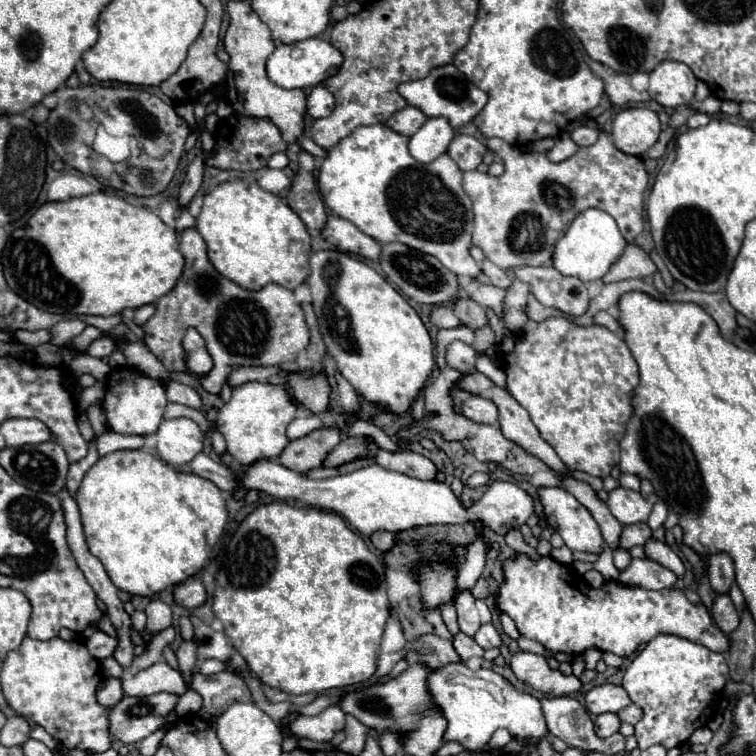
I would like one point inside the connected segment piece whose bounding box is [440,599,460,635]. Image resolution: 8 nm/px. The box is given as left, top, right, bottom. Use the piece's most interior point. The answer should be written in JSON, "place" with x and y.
{"place":[448,610]}

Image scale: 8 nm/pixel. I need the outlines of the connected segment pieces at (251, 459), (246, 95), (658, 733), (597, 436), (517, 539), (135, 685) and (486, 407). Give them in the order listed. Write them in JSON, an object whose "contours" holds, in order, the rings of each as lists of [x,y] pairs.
{"contours":[[[[242,383],[232,391],[232,397],[218,411],[218,431],[226,439],[226,451],[238,459],[244,467],[252,465],[260,459],[276,459],[280,451],[288,445],[286,427],[296,419],[300,403],[292,399],[292,391],[284,385],[270,383]]],[[[228,1],[230,27],[224,37],[224,49],[230,55],[230,75],[234,79],[232,95],[228,95],[230,105],[240,115],[250,117],[270,117],[272,123],[280,129],[286,143],[296,143],[304,133],[304,115],[306,115],[306,93],[302,89],[282,89],[266,77],[266,57],[274,51],[274,41],[270,39],[270,29],[260,21],[248,1]]],[[[676,635],[654,637],[630,663],[622,681],[632,703],[644,711],[644,717],[634,725],[638,747],[644,751],[658,743],[672,749],[686,743],[690,735],[698,727],[704,727],[714,715],[726,681],[728,665],[722,653],[714,653],[700,643]]],[[[548,317],[540,323],[536,323],[532,329],[528,329],[524,333],[524,337],[520,341],[516,341],[514,345],[514,351],[510,353],[502,353],[502,361],[500,361],[504,373],[506,373],[506,391],[530,413],[530,419],[532,423],[536,425],[536,429],[540,431],[540,437],[550,445],[554,447],[556,455],[562,459],[562,463],[568,467],[568,469],[578,469],[578,471],[584,471],[588,475],[594,475],[594,477],[608,477],[612,467],[618,465],[618,459],[620,459],[620,439],[624,437],[624,431],[626,431],[626,423],[628,423],[628,415],[632,415],[632,405],[630,405],[630,395],[634,391],[634,387],[638,385],[638,365],[634,361],[634,357],[630,355],[630,349],[626,347],[624,339],[618,337],[616,333],[612,333],[610,329],[602,327],[602,325],[588,325],[588,327],[580,327],[572,321],[568,321],[566,317]]],[[[512,529],[512,531],[506,533],[506,543],[508,543],[508,547],[512,547],[516,553],[520,553],[520,555],[528,555],[532,561],[542,559],[542,555],[540,555],[534,547],[530,547],[530,545],[522,539],[520,531],[516,531],[516,529]]],[[[160,661],[148,669],[142,669],[132,679],[124,677],[122,687],[124,687],[124,693],[132,697],[146,697],[160,691],[178,695],[178,679],[182,679],[182,675],[176,669],[172,669],[168,663]]],[[[470,397],[468,401],[462,403],[460,415],[468,415],[474,423],[496,423],[498,421],[498,409],[492,401],[482,399],[482,397]]]]}

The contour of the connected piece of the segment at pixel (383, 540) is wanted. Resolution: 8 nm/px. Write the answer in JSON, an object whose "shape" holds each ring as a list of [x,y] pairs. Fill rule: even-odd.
{"shape":[[[378,531],[378,533],[374,533],[370,539],[372,539],[374,547],[376,547],[376,549],[380,549],[380,551],[388,551],[388,549],[394,545],[394,533]]]}

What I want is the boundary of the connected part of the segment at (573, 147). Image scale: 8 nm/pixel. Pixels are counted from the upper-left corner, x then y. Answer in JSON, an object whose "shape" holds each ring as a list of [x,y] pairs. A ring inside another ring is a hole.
{"shape":[[[562,133],[562,135],[556,139],[554,147],[546,153],[546,157],[548,157],[552,163],[560,163],[560,161],[572,157],[576,151],[578,151],[578,145],[570,139],[568,133]]]}

